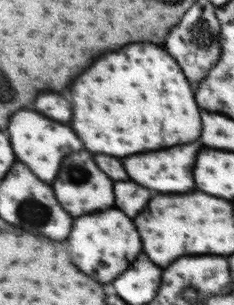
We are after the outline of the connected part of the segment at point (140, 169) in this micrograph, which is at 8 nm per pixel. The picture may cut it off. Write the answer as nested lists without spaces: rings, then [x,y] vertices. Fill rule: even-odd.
[[[202,143],[194,145],[180,145],[180,147],[170,147],[164,151],[154,151],[154,153],[142,153],[134,157],[124,159],[124,169],[128,171],[130,179],[136,181],[138,185],[152,189],[152,191],[162,191],[162,193],[186,193],[194,189],[194,163],[196,155],[202,149]]]

